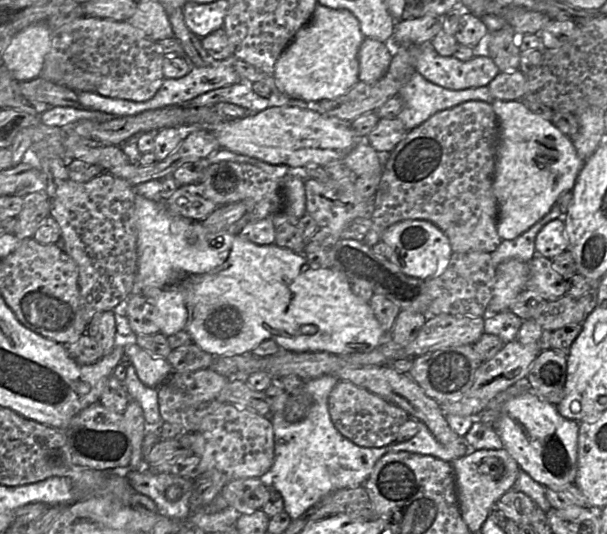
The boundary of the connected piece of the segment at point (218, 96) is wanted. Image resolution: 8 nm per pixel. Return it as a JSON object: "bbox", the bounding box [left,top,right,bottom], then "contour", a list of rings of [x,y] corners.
{"bbox":[167,82,269,113],"contour":[[[250,82],[245,85],[242,83],[232,84],[211,90],[183,103],[182,105],[167,107],[196,108],[199,106],[213,106],[219,102],[235,104],[254,113],[261,112],[269,107],[269,99],[256,94],[252,90]]]}

